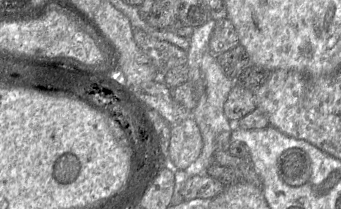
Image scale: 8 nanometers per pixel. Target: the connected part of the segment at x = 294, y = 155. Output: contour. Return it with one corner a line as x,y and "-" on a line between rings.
289,149
278,159
278,172
288,185
298,187
305,184
311,176
311,164
308,155
300,149

